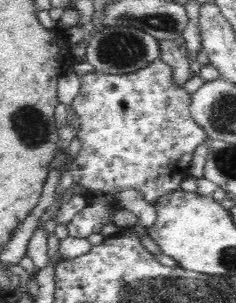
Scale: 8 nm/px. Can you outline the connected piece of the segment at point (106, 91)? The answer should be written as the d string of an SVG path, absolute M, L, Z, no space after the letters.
M160 59L154 61L150 66L137 70L135 73L130 74L102 74L94 72L80 77L80 91L79 94L73 99L72 106L79 117L79 132L78 138L81 141L81 150L77 152L77 156L70 164L70 173L72 174L75 186L78 188L86 188L85 195L91 198L87 202L87 206L81 208L79 212L68 222L68 236L73 238L88 237L91 233L100 232L101 228L108 222L113 223L113 212L123 209L122 204L118 202L118 192L123 189L135 189L143 193L143 197L148 203L154 203L164 192L174 191L179 188L181 181L189 174L189 163L193 158L193 152L202 142L207 138L205 129L201 129L190 115L191 94L185 92L183 86L176 86L172 84L173 67L163 63Z

